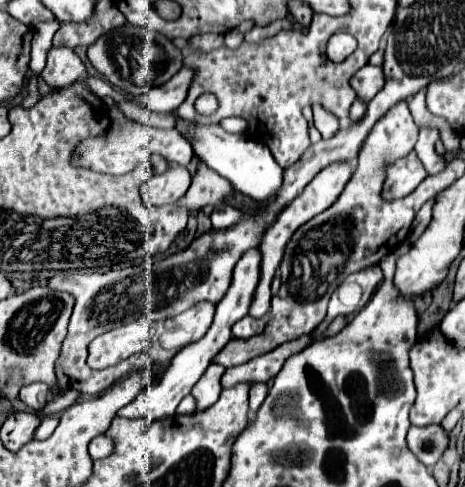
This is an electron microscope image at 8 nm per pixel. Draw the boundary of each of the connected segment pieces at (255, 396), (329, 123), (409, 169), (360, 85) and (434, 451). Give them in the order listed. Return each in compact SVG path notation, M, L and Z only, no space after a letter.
M257 382L251 386L251 392L249 392L249 406L251 406L251 412L257 412L257 408L261 406L261 402L265 400L267 396L267 384L265 382Z
M313 104L313 120L315 120L315 128L321 132L323 138L331 138L339 130L337 116L327 112L321 104Z
M409 152L407 156L395 160L385 170L385 182L383 182L383 200L391 202L397 198L407 196L413 192L419 182L427 176L423 170L423 164L419 162L415 152Z
M363 66L351 76L351 88L357 92L357 98L365 104L371 102L371 98L383 88L383 70L381 66Z
M411 426L407 434L407 446L409 450L423 462L425 466L433 466L441 454L447 450L449 434L443 432L441 426Z

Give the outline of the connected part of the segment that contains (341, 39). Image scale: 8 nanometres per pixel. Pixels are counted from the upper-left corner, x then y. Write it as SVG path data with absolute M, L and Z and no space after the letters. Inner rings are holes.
M339 32L335 34L329 42L327 42L327 50L325 50L325 56L331 60L331 62L343 62L347 58L347 54L353 54L357 48L357 40L347 34L347 32Z

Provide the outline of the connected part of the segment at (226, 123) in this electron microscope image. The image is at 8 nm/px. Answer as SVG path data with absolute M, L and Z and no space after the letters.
M225 118L221 120L221 126L231 133L247 132L247 122L243 122L243 118Z

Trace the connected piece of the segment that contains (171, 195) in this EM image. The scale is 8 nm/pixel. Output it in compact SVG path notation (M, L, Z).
M173 166L169 172L153 176L145 184L141 184L139 192L147 206L163 206L163 204L173 204L181 196L185 196L189 184L191 176L187 168Z

